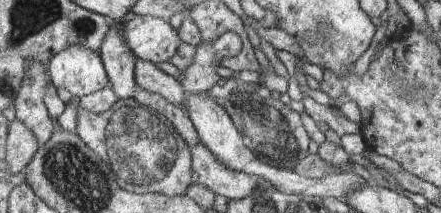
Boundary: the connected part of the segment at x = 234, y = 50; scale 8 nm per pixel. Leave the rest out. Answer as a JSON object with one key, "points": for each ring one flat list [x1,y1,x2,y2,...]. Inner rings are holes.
{"points":[[227,31,213,43,198,45,190,67,180,71,182,85,190,95,206,95,223,75,224,61,242,51,242,37]]}

